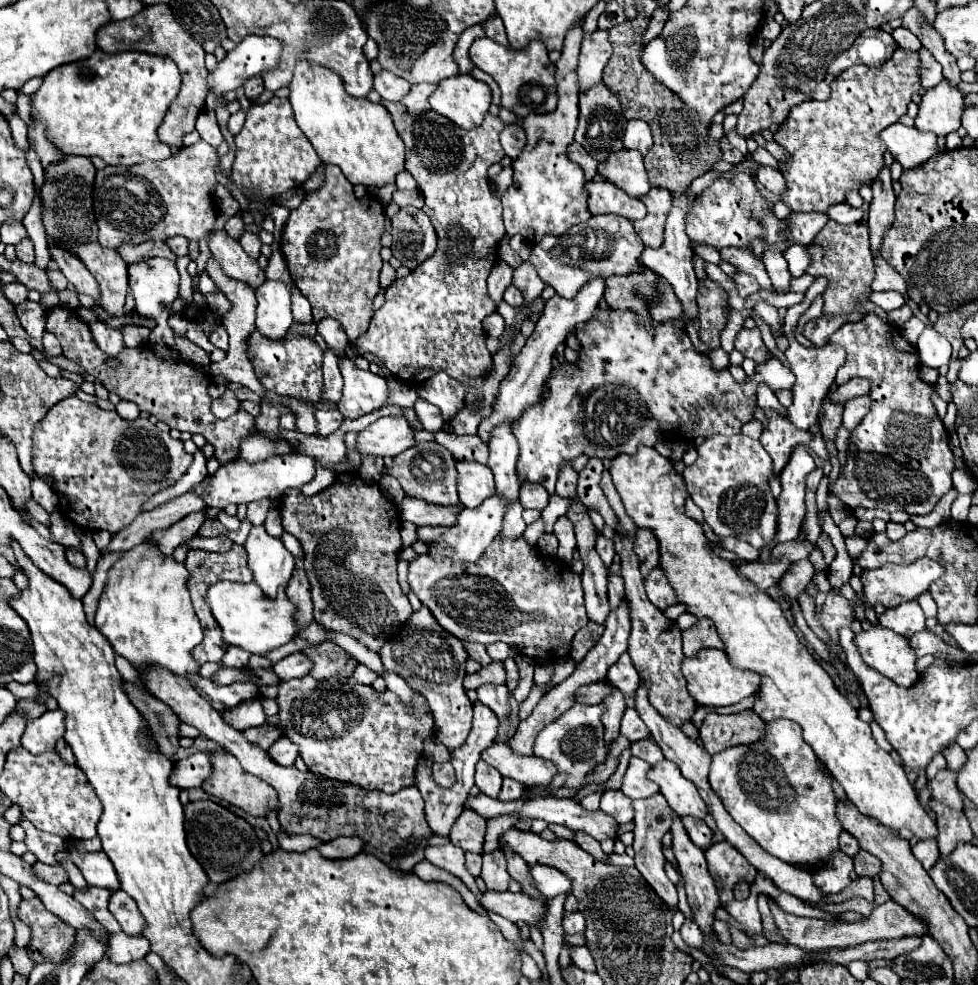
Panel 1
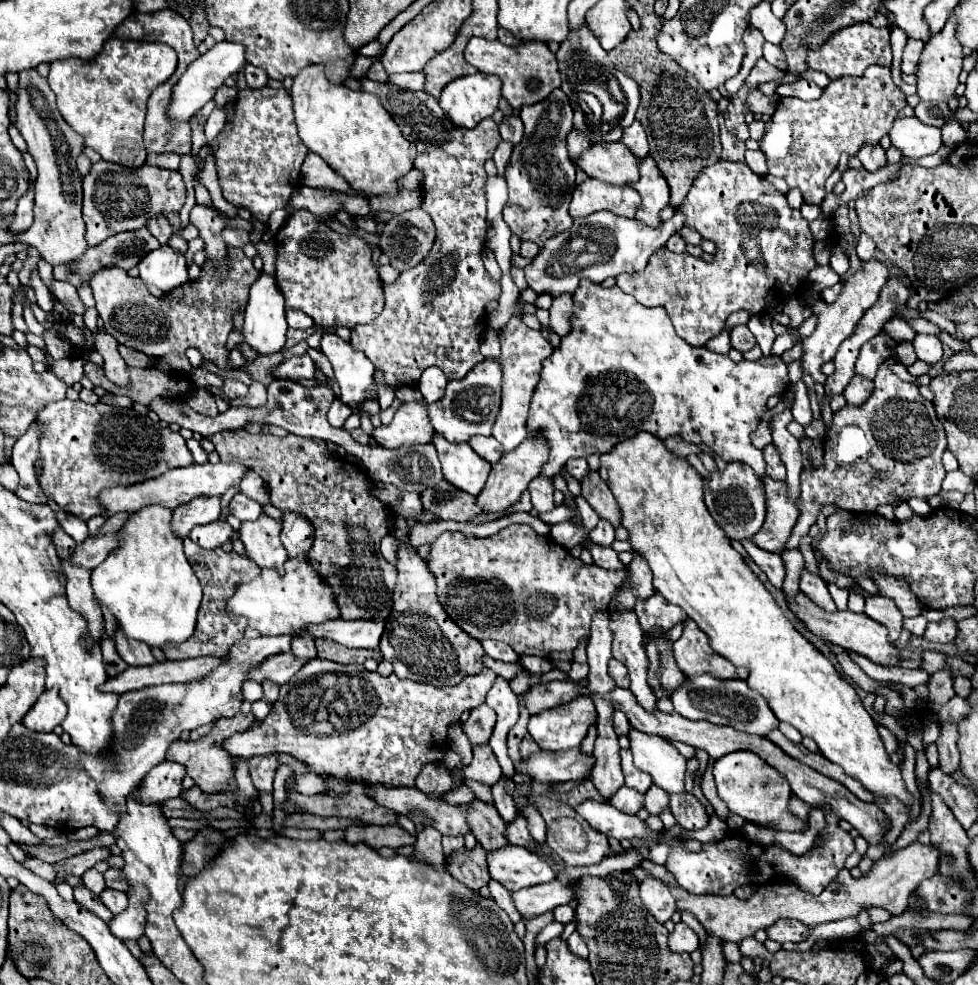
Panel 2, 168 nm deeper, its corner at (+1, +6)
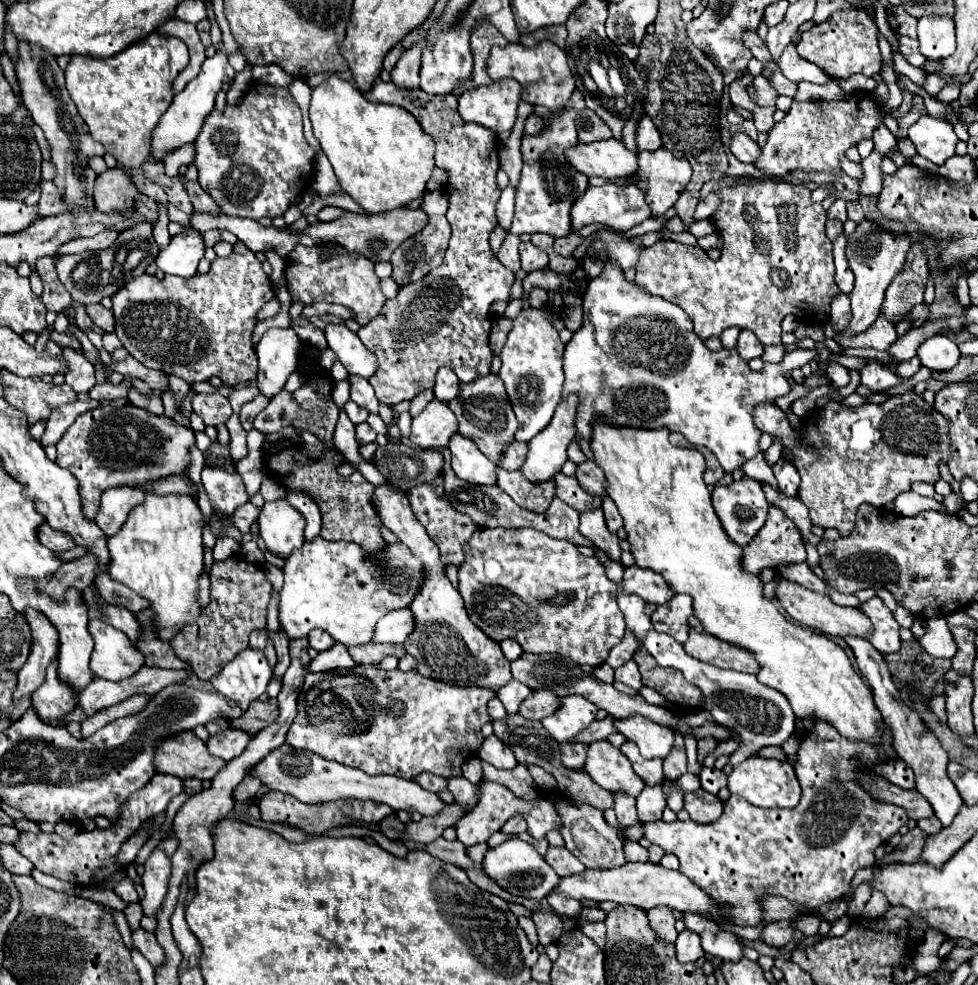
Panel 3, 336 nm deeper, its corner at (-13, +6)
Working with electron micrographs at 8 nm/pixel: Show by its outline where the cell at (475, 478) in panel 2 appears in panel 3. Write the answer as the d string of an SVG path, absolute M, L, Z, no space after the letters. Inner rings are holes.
M460 433L450 439L452 471L458 479L474 485L496 485L496 465L476 447L476 443Z

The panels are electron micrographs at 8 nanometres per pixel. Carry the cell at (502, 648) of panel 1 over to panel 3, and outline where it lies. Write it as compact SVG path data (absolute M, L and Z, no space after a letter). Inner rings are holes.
M512 639L502 641L500 647L502 647L502 651L504 651L504 655L506 655L508 661L514 661L514 659L518 659L522 655L522 647L516 641L512 641Z

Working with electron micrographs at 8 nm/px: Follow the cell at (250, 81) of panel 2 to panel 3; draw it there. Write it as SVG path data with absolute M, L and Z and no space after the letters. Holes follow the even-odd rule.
M278 65L254 67L252 73L254 73L254 79L268 83L268 85L276 85L276 87L288 87L294 81L294 77L288 75L286 71L282 71L282 67L278 67Z

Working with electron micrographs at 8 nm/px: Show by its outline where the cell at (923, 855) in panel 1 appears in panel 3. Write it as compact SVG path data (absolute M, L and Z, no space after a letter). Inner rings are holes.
M928 817L928 819L920 819L920 821L918 821L918 827L920 827L924 833L934 835L934 833L938 833L938 831L942 829L942 823L940 823L940 819L936 819L936 817Z

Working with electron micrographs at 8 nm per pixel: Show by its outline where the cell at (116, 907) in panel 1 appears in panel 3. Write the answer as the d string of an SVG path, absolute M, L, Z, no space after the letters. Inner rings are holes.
M128 877L120 879L120 881L114 885L114 893L116 893L120 899L124 899L126 903L134 903L134 901L138 901L138 895L136 895L136 889L134 889L134 883L132 883Z

